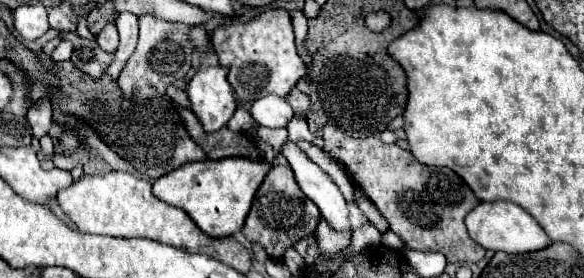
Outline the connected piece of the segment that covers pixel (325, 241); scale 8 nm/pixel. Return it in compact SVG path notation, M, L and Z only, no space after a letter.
M319 220L319 226L317 226L317 242L323 256L333 256L337 254L339 250L343 250L345 246L351 244L351 232L339 232L339 230L333 230L331 226L327 226L329 222L325 220Z

